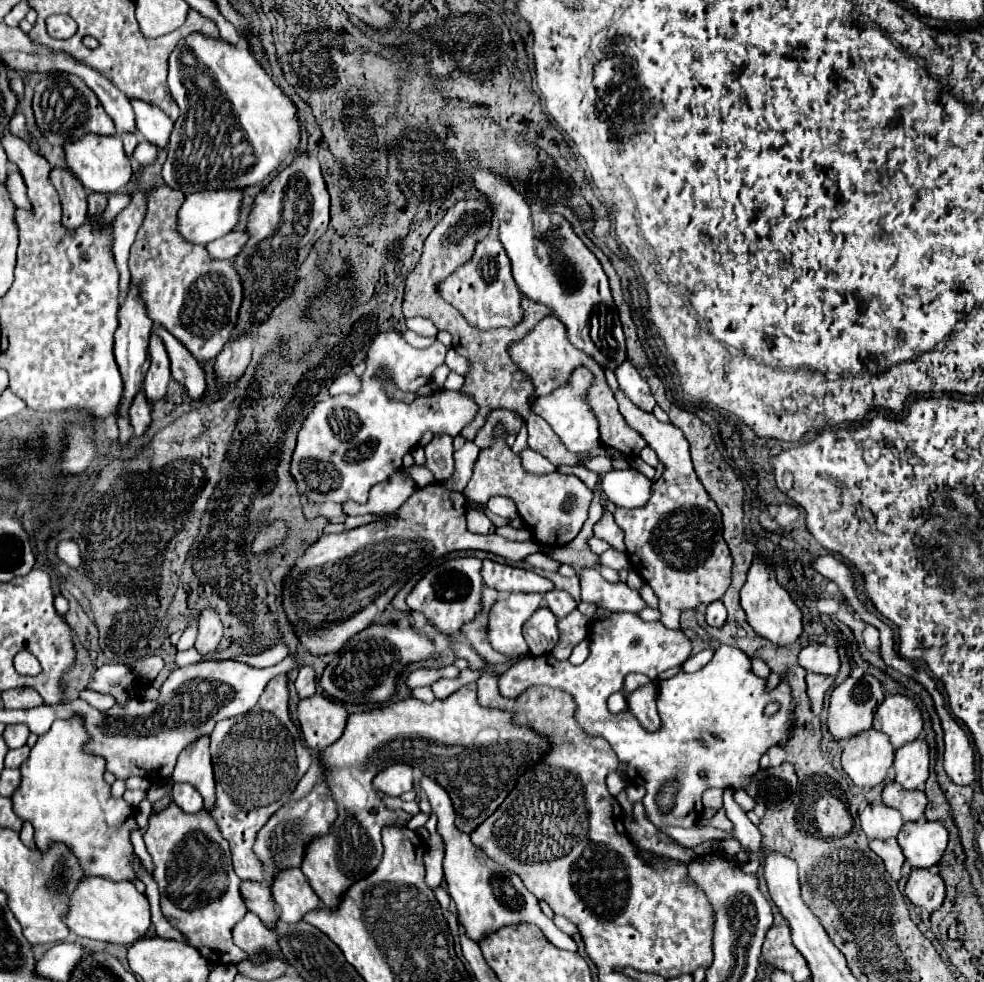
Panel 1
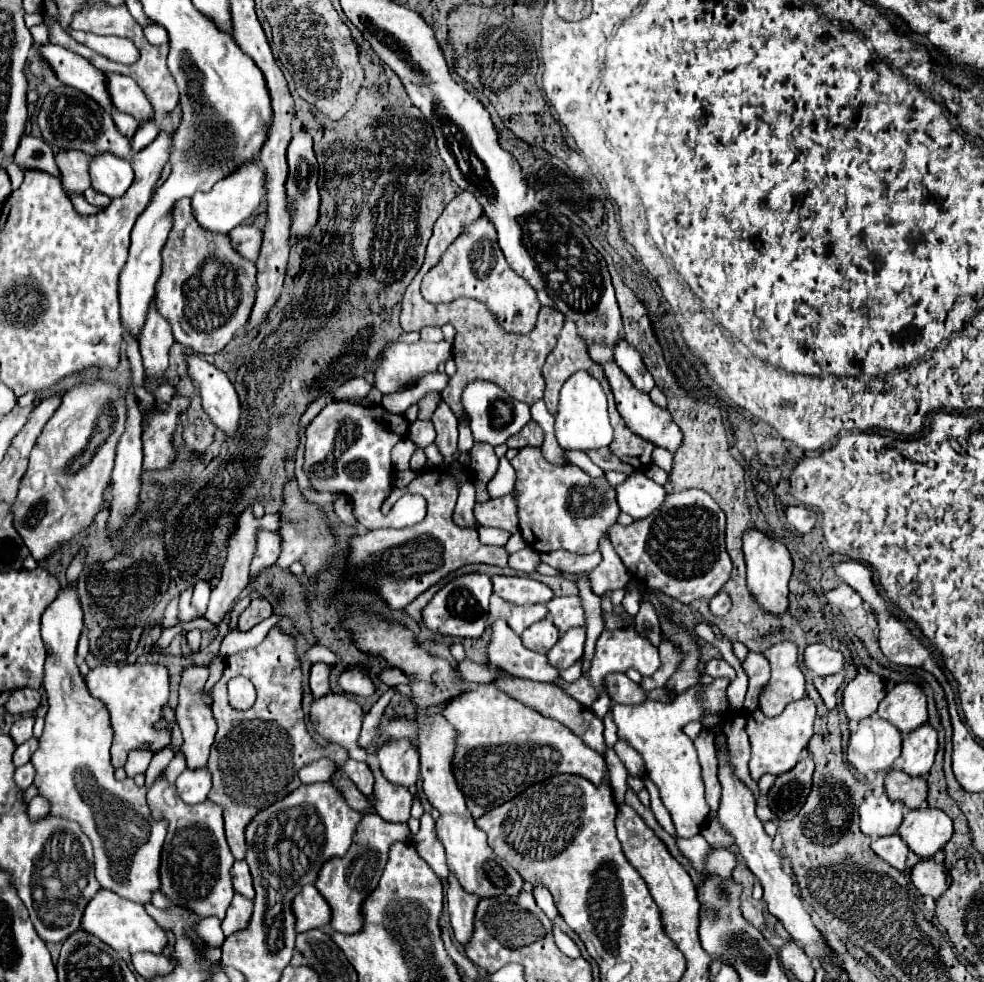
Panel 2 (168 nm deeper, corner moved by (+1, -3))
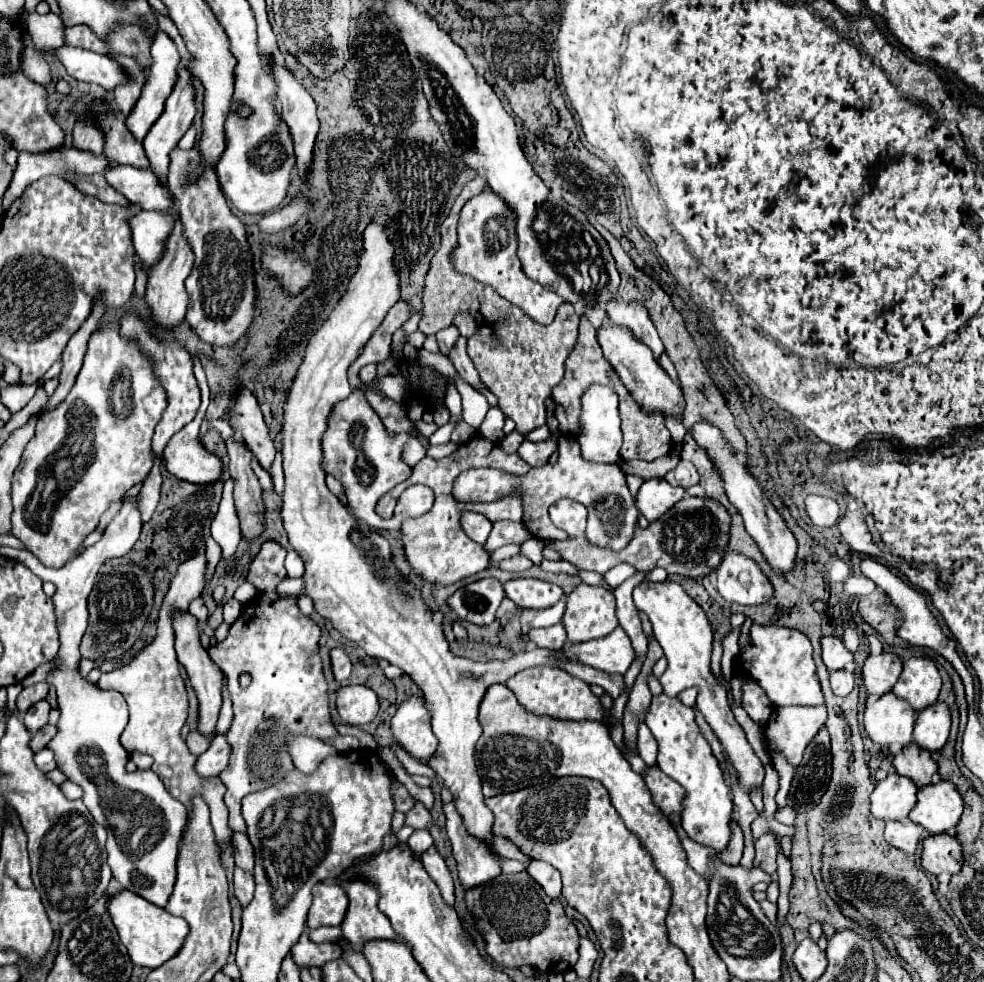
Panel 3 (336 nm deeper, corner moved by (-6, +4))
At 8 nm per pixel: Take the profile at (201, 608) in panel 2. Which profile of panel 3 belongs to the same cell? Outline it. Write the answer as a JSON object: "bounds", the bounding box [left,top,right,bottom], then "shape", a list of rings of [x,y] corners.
{"bounds":[211,478,241,560],"shape":[[[233,478],[225,480],[221,506],[219,506],[219,512],[211,524],[211,534],[213,534],[215,542],[223,548],[223,560],[231,558],[237,550],[239,540],[241,540],[239,518],[237,518],[237,510],[233,504]]]}

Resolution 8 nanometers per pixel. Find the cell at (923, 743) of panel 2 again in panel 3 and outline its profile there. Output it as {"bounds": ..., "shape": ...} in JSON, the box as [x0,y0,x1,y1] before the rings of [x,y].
{"bounds":[913,702,951,752],"shape":[[[935,702],[931,704],[931,708],[923,708],[923,712],[917,714],[913,740],[929,752],[939,752],[949,738],[949,728],[951,728],[949,706],[945,702]]]}

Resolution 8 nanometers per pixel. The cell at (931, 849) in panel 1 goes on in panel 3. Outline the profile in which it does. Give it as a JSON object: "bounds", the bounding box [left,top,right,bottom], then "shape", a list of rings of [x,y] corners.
{"bounds":[909,780,963,834],"shape":[[[939,780],[927,784],[917,792],[917,804],[911,810],[909,818],[915,824],[921,824],[931,834],[941,834],[953,828],[963,814],[963,798],[957,792],[955,784],[949,780]]]}

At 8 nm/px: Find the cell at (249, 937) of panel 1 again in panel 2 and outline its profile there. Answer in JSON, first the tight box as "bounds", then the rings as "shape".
{"bounds":[222,895,252,935],"shape":[[[234,895],[232,905],[226,911],[226,917],[222,921],[222,931],[224,935],[232,935],[236,931],[242,931],[248,927],[248,919],[252,917],[252,901],[244,899],[242,895]]]}

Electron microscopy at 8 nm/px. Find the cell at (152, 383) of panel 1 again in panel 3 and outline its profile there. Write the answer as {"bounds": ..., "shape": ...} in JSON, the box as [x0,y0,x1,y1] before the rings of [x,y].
{"bounds":[145,220,193,328],"shape":[[[179,220],[175,222],[175,228],[171,230],[171,234],[167,236],[165,242],[165,252],[161,256],[161,260],[149,270],[147,276],[147,292],[145,292],[145,300],[153,310],[153,318],[165,326],[165,328],[175,328],[181,324],[181,320],[185,318],[187,312],[187,292],[185,292],[185,278],[191,274],[193,268],[193,252],[191,246],[187,244],[187,238],[183,236],[183,226],[179,226]]]}

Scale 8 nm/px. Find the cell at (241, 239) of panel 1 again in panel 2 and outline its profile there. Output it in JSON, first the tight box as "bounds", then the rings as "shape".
{"bounds":[228,225,262,261],"shape":[[[238,225],[236,229],[232,229],[228,233],[228,237],[232,239],[232,247],[236,247],[236,251],[244,257],[248,257],[250,261],[256,261],[258,251],[260,251],[260,243],[262,243],[262,231],[252,227],[252,225]]]}

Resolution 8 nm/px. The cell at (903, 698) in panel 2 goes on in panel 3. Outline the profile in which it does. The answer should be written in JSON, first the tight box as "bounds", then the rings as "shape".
{"bounds":[893,656,941,712],"shape":[[[911,656],[903,664],[903,672],[893,686],[899,698],[905,698],[917,712],[931,706],[941,690],[941,676],[931,658]]]}

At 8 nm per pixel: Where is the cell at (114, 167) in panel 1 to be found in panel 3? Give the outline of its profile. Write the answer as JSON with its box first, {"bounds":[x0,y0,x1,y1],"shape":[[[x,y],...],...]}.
{"bounds":[105,164,173,210],"shape":[[[115,164],[105,170],[105,178],[131,204],[139,204],[141,210],[169,210],[173,206],[173,194],[165,184],[159,184],[151,170]]]}

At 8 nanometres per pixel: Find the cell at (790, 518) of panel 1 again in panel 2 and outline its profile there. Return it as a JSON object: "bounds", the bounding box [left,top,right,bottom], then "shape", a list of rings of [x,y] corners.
{"bounds":[786,505,816,533],"shape":[[[798,505],[798,507],[788,507],[786,509],[786,519],[788,519],[788,523],[796,529],[796,531],[800,531],[800,533],[808,533],[808,531],[812,531],[812,527],[816,525],[816,513],[812,511],[812,509],[806,509],[806,507],[802,507],[802,505]]]}

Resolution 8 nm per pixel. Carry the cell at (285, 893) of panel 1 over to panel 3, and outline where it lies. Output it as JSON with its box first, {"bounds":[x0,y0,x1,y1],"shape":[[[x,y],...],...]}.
{"bounds":[307,882,349,928],"shape":[[[319,882],[313,888],[313,904],[309,908],[307,926],[309,928],[339,926],[345,918],[347,906],[349,906],[349,900],[341,886]]]}

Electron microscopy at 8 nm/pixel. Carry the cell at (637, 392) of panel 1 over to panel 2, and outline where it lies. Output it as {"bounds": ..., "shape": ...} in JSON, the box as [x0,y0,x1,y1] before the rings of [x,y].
{"bounds":[614,339,654,391],"shape":[[[624,339],[614,347],[614,359],[616,359],[616,365],[624,371],[624,375],[628,375],[634,387],[640,387],[640,391],[650,391],[654,387],[654,379],[646,371],[640,355]]]}

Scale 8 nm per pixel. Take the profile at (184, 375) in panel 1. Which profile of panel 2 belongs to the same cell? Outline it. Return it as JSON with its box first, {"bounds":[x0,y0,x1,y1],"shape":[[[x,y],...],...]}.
{"bounds":[186,355,240,435],"shape":[[[186,355],[186,371],[212,423],[226,435],[234,435],[240,421],[240,401],[226,373],[198,355]]]}

